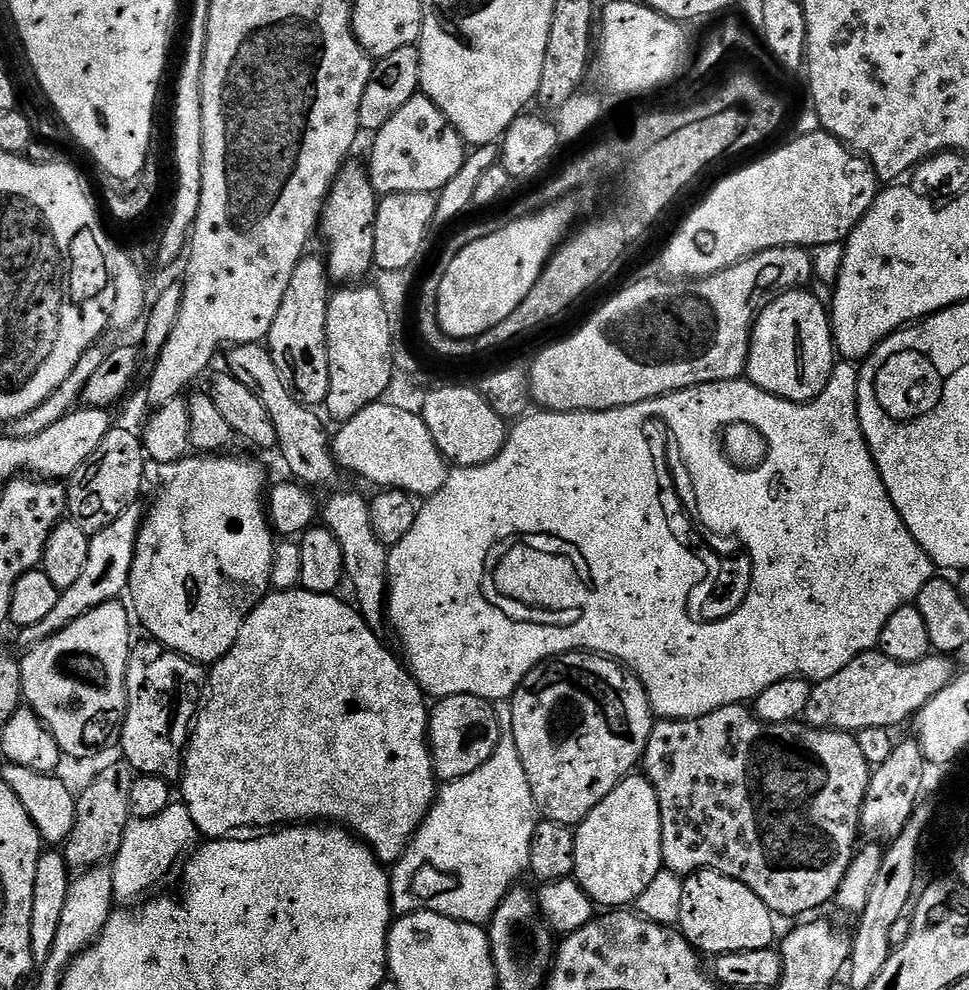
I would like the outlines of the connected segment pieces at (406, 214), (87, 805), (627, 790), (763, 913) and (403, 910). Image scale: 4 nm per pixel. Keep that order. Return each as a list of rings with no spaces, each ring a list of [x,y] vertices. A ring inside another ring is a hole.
[[[410,192],[380,196],[371,231],[374,234],[375,267],[379,271],[412,268],[428,240],[428,231],[434,228],[435,218],[436,196],[433,193]]]
[[[127,762],[108,764],[88,785],[84,793],[76,796],[74,830],[62,845],[69,873],[88,872],[91,868],[107,865],[116,857],[126,834],[126,826],[133,819],[130,810],[130,786],[134,786],[137,773]]]
[[[633,774],[614,786],[575,829],[574,878],[592,903],[604,910],[624,910],[654,882],[664,868],[662,822],[658,794],[643,774]]]
[[[705,870],[694,872],[684,880],[678,928],[701,954],[712,952],[711,955],[717,957],[728,952],[771,948],[777,939],[775,922],[774,913],[768,909],[766,902],[762,902],[750,886],[734,878]]]
[[[501,735],[486,766],[478,766],[478,770],[466,774],[466,778],[447,781],[437,791],[435,804],[420,823],[420,829],[412,835],[403,856],[391,869],[393,913],[402,917],[411,912],[433,912],[462,924],[487,925],[506,894],[517,887],[519,880],[516,879],[529,871],[530,842],[537,823],[534,794],[530,794],[530,782],[526,770],[522,770],[518,746],[514,746],[512,735]]]

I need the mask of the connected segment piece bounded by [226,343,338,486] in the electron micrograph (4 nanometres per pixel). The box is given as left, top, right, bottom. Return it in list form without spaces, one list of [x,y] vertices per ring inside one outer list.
[[[263,343],[237,344],[227,349],[227,371],[232,373],[242,386],[254,390],[254,398],[266,406],[266,414],[270,414],[270,422],[274,422],[276,448],[284,459],[284,464],[293,472],[295,479],[305,486],[316,484],[332,484],[336,480],[338,465],[332,454],[330,432],[320,425],[313,409],[306,404],[299,404],[290,398],[290,390],[286,390],[286,382],[282,382],[282,374],[278,374],[278,366],[274,366],[274,358],[268,353]]]

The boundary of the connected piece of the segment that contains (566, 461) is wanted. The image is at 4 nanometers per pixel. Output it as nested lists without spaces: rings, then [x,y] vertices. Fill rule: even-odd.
[[[837,363],[836,367],[832,370],[831,378],[828,379],[828,384],[822,390],[822,394],[816,397],[815,400],[809,400],[807,404],[796,404],[793,400],[780,400],[774,394],[763,392],[763,390],[751,384],[746,378],[741,378],[738,380],[723,380],[713,384],[699,384],[681,392],[672,392],[669,396],[659,396],[653,400],[638,402],[630,406],[611,408],[605,412],[549,412],[547,410],[536,410],[536,413],[533,411],[531,414],[515,421],[507,433],[502,450],[490,462],[486,462],[482,466],[470,466],[469,468],[456,466],[449,471],[442,490],[438,490],[433,496],[427,497],[419,505],[414,526],[410,526],[410,534],[406,534],[406,538],[402,538],[402,542],[391,545],[388,553],[386,620],[389,625],[392,623],[392,628],[396,631],[397,638],[400,639],[401,649],[399,648],[399,651],[402,653],[403,663],[408,671],[412,673],[412,677],[416,679],[425,697],[439,698],[442,696],[453,696],[454,694],[470,694],[489,702],[504,702],[518,691],[521,682],[539,664],[543,664],[544,661],[550,660],[554,656],[563,656],[565,652],[586,651],[597,656],[607,656],[619,662],[627,671],[631,672],[640,681],[640,685],[647,690],[648,701],[653,713],[657,717],[665,720],[689,720],[690,718],[702,718],[702,714],[710,714],[722,706],[748,704],[755,701],[756,696],[762,694],[762,690],[774,686],[774,682],[782,682],[787,676],[799,676],[809,682],[825,680],[834,674],[838,674],[838,670],[842,670],[842,666],[850,666],[850,662],[854,662],[854,658],[858,658],[863,652],[873,651],[880,643],[882,626],[886,626],[886,622],[890,620],[890,614],[894,614],[894,610],[898,610],[903,604],[913,603],[916,595],[922,590],[922,586],[926,586],[926,582],[930,582],[937,575],[938,569],[926,554],[926,550],[922,550],[922,546],[918,546],[918,542],[910,534],[910,530],[906,530],[906,522],[902,522],[894,502],[890,502],[890,494],[878,474],[876,463],[872,460],[872,455],[868,449],[866,438],[862,434],[862,426],[858,418],[858,406],[856,403],[858,402],[859,377],[860,374],[855,363]],[[734,422],[747,422],[747,424],[754,426],[755,429],[759,429],[759,433],[765,438],[765,448],[768,453],[767,464],[764,464],[764,469],[752,473],[752,476],[736,476],[736,480],[740,480],[740,496],[752,496],[752,540],[756,540],[756,516],[760,516],[760,512],[768,512],[768,508],[772,508],[772,504],[776,504],[776,512],[792,512],[792,500],[796,500],[796,544],[752,544],[752,548],[748,549],[740,542],[738,536],[732,536],[732,540],[728,544],[728,550],[722,548],[722,550],[716,552],[716,550],[712,550],[710,546],[706,546],[702,542],[694,542],[694,534],[692,534],[694,532],[692,505],[689,497],[686,497],[686,490],[684,490],[688,483],[689,469],[686,467],[686,459],[684,458],[672,456],[668,460],[668,432],[674,439],[684,442],[684,448],[688,451],[688,454],[693,454],[694,459],[701,463],[702,473],[712,472],[712,464],[724,464],[725,452],[720,447],[721,432],[727,426],[733,425]]]

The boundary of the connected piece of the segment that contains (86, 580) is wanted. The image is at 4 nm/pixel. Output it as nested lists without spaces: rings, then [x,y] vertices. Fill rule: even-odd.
[[[139,503],[130,505],[126,510],[122,510],[122,514],[118,514],[118,518],[114,518],[110,526],[106,526],[106,530],[91,533],[90,555],[86,558],[86,567],[82,569],[82,574],[69,588],[61,591],[58,606],[54,606],[54,610],[50,610],[50,614],[46,614],[42,622],[34,622],[34,626],[19,629],[18,635],[24,646],[40,644],[70,626],[74,618],[82,618],[82,614],[111,600],[120,600],[127,593],[130,570],[136,553],[136,539],[146,515],[145,509],[140,507]]]

